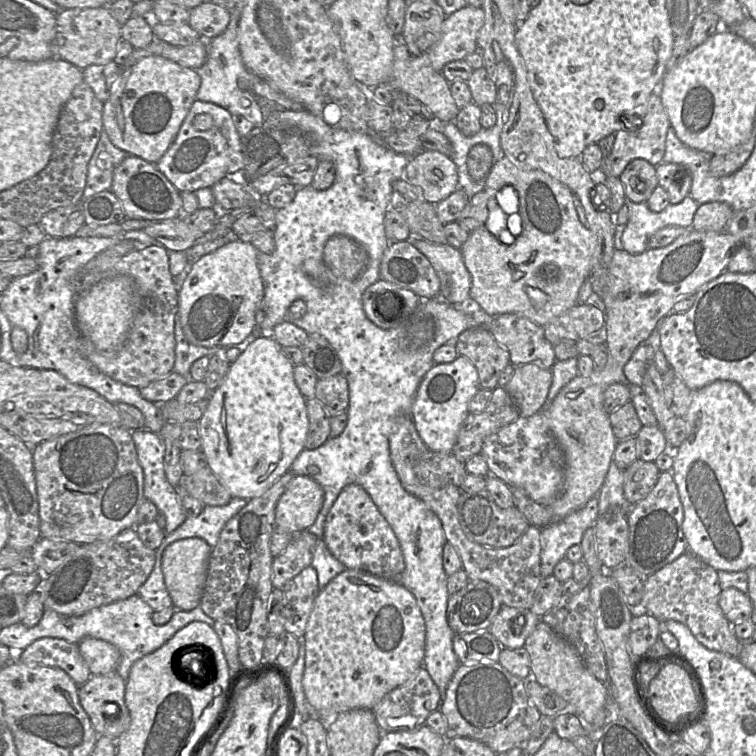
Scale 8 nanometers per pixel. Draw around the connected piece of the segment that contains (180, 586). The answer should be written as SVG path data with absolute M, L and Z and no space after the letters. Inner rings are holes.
M198 537L180 539L165 548L161 566L175 610L190 611L200 605L211 550L212 547Z

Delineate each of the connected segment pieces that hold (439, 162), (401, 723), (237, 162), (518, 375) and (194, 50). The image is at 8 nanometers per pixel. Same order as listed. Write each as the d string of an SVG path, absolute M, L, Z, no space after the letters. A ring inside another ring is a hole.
M422 151L410 158L404 178L421 192L421 198L433 205L458 189L458 170L451 157L438 151Z
M422 666L409 681L387 693L373 711L383 733L414 730L425 725L428 716L439 709L441 703L441 691Z
M195 100L173 144L155 165L180 193L212 187L224 177L238 176L244 168L241 138L227 109L215 103ZM199 114L212 116L214 124L209 130L199 131L194 127L193 121Z
M539 364L516 366L505 390L514 400L520 416L530 417L543 408L552 385L552 371Z
M154 39L152 43L141 49L135 49L121 66L122 71L128 70L142 58L156 55L171 60L183 67L199 69L206 61L206 40L200 39L188 46L174 46L164 41Z

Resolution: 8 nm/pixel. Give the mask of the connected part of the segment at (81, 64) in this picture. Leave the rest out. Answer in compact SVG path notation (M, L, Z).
M109 7L64 9L56 16L52 54L83 70L90 65L105 65L117 54L122 40L122 25L114 18Z

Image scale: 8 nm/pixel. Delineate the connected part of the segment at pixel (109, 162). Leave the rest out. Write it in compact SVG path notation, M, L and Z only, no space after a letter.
M103 130L88 165L82 200L97 193L110 190L114 171L126 156L127 153L112 144L107 133Z

